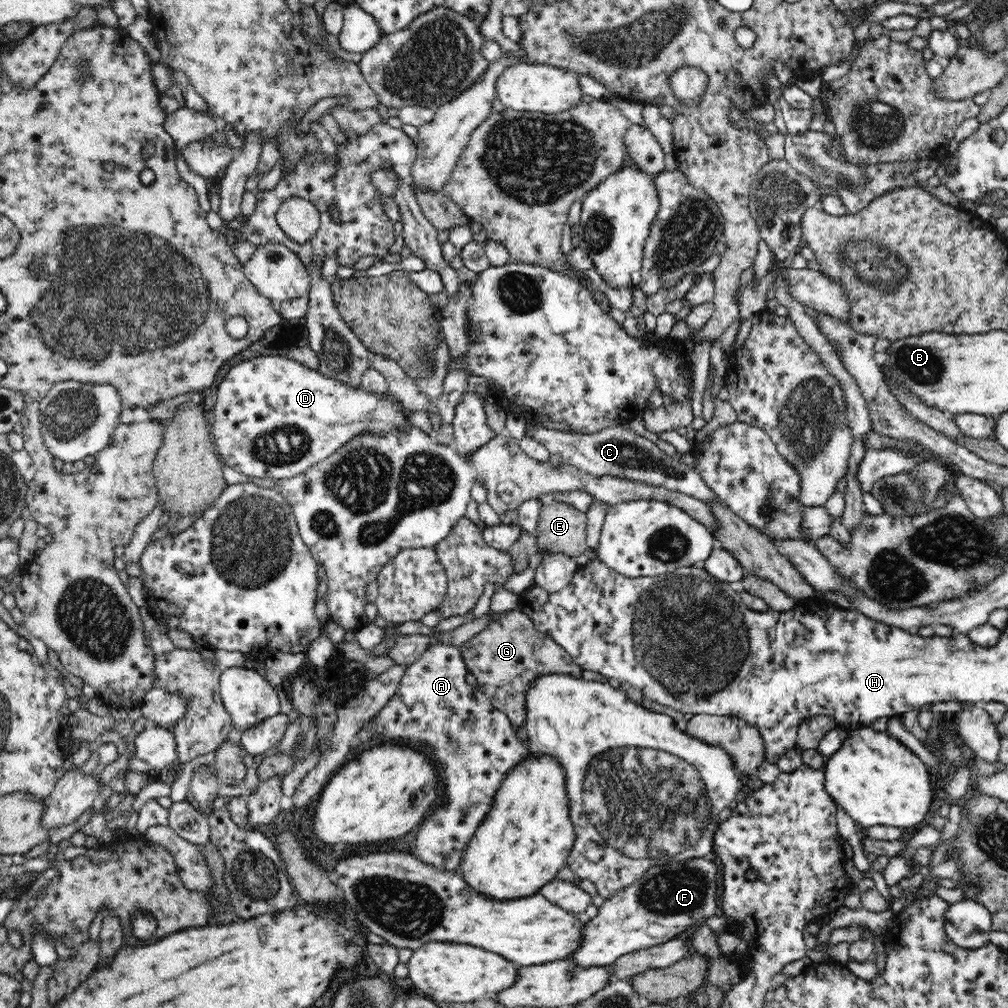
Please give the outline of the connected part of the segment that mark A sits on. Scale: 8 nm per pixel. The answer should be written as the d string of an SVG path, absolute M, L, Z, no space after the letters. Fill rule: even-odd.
M431 641L426 652L414 664L399 676L399 687L388 704L374 717L376 733L388 736L397 742L408 742L410 746L422 744L424 748L432 748L432 754L442 770L442 782L446 796L440 806L422 821L416 834L417 856L426 864L438 869L459 869L466 846L476 833L478 826L484 821L486 814L494 803L494 795L504 780L506 772L530 756L532 752L516 737L516 727L506 714L494 708L491 699L478 686L466 683L466 663L462 658L460 647L452 644Z

